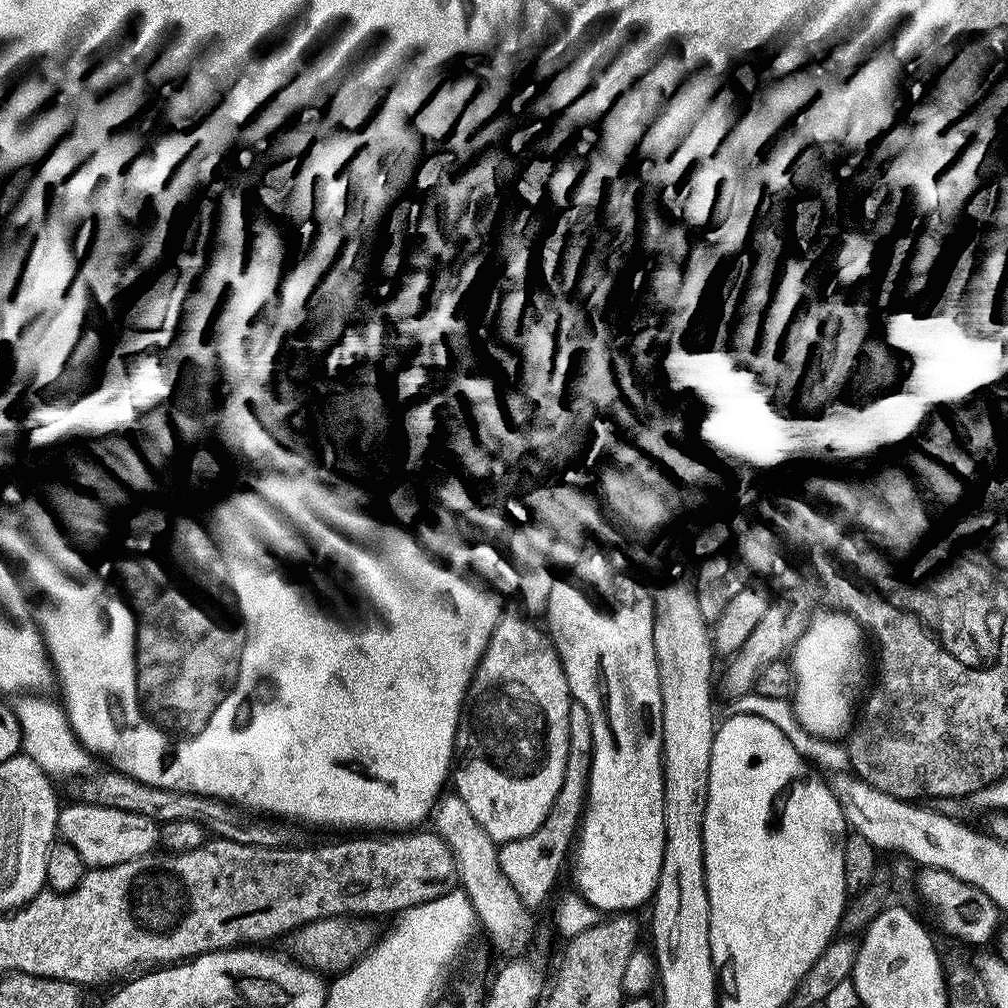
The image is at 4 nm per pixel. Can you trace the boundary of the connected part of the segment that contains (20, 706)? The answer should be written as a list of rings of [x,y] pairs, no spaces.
[[[24,694],[15,701],[16,717],[22,732],[23,755],[36,763],[40,769],[51,777],[80,776],[94,763],[88,749],[80,745],[80,740],[72,734],[72,728],[59,703],[50,704],[40,694]]]

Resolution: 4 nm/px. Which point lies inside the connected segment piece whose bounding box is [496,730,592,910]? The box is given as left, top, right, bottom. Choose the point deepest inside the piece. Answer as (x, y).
(532, 864)

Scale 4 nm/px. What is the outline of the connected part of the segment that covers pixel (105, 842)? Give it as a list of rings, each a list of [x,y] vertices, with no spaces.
[[[65,803],[61,807],[60,816],[56,819],[58,836],[63,843],[78,850],[82,862],[89,869],[118,866],[122,862],[136,860],[149,855],[153,851],[152,847],[158,844],[158,825],[155,820],[110,806],[75,803]]]

